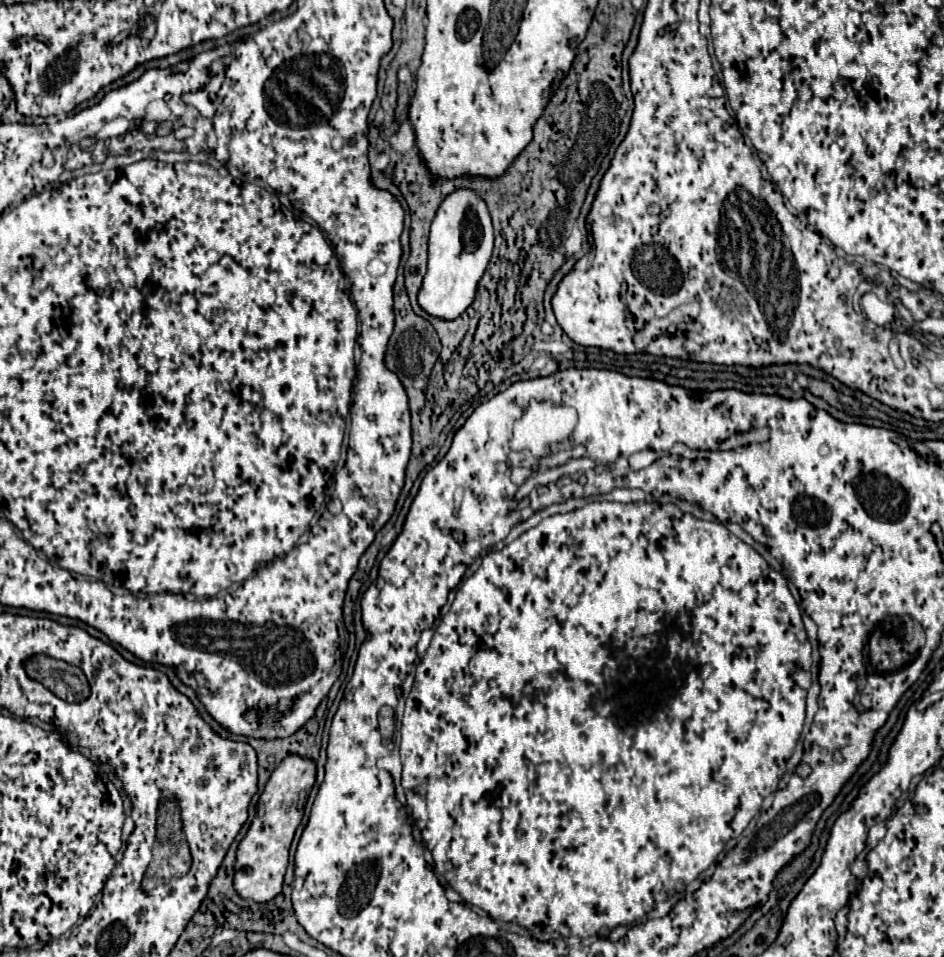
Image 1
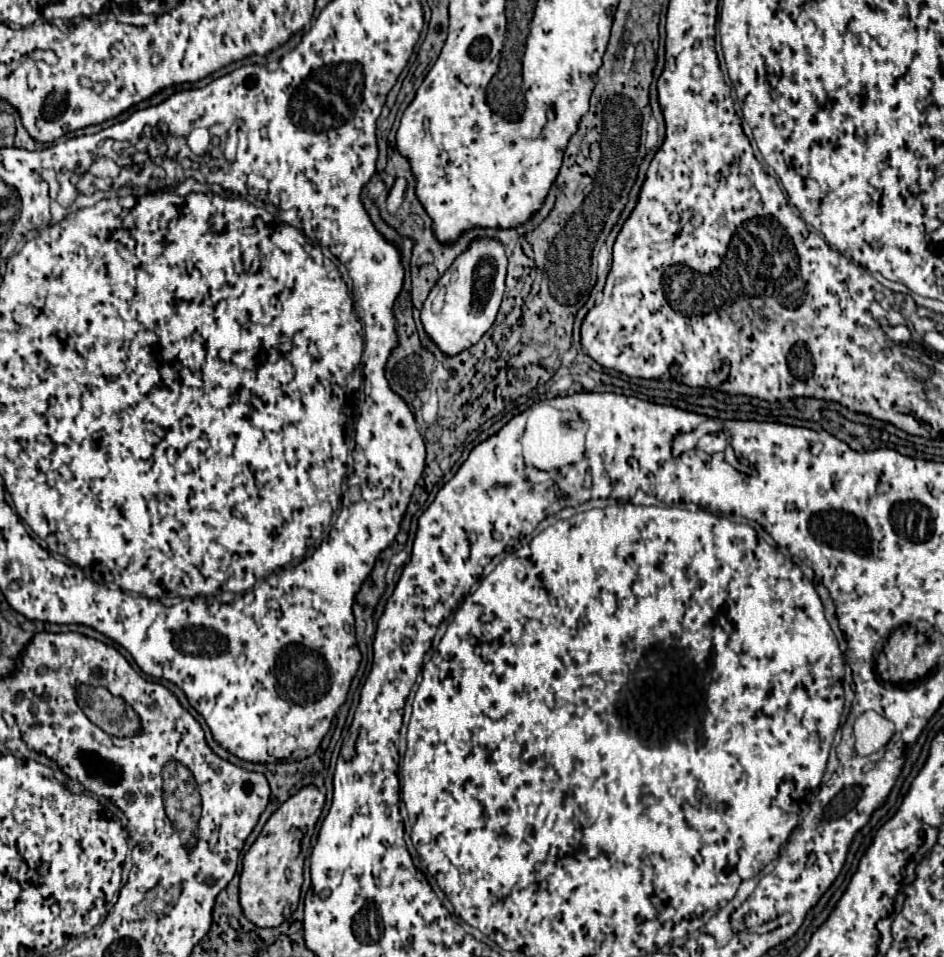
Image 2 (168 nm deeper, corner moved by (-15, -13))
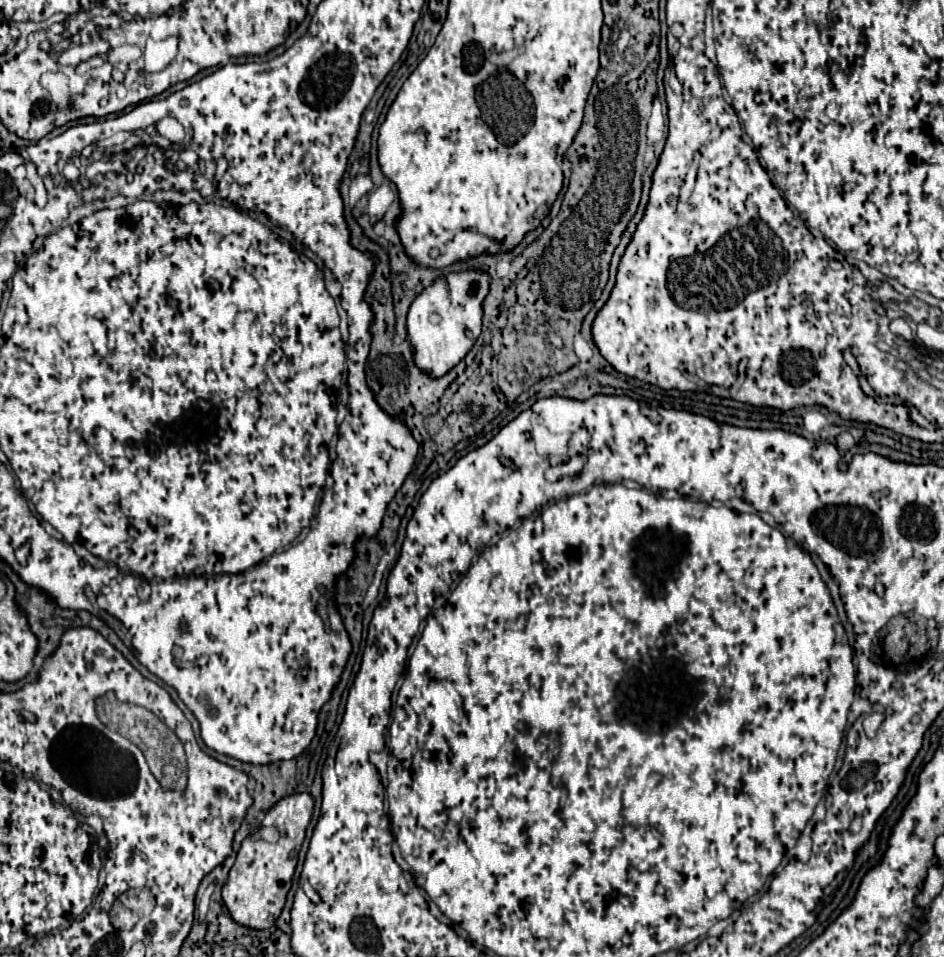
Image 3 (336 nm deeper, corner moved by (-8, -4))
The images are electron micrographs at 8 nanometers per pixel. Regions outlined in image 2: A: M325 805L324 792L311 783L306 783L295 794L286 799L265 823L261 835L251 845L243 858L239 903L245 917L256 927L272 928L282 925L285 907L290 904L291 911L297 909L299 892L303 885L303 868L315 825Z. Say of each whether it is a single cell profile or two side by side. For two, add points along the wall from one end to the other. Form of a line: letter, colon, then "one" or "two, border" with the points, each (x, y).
A: one

